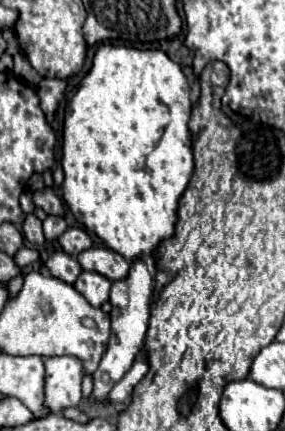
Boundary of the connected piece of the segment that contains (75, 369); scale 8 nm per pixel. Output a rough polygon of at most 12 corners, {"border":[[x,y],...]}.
{"border":[[45,358],[45,406],[79,404],[83,362]]}

